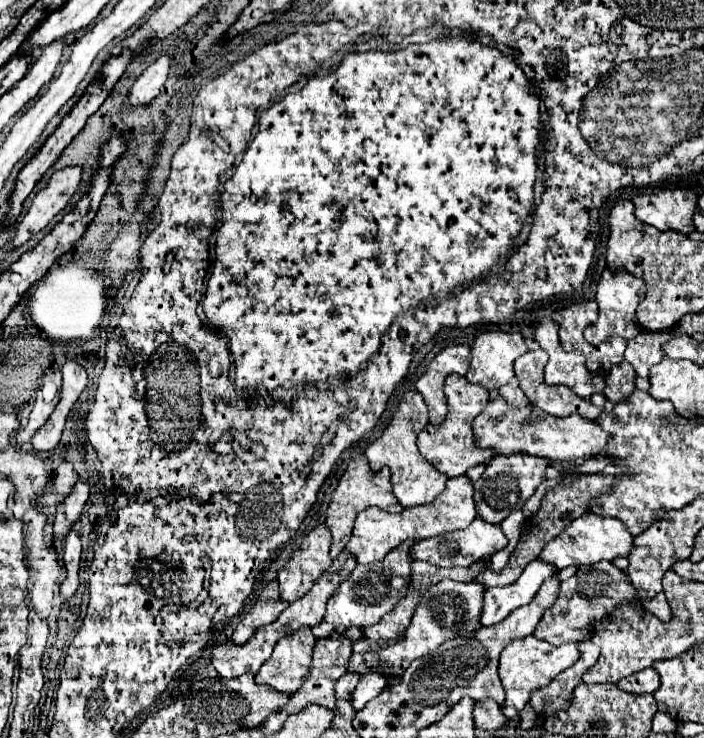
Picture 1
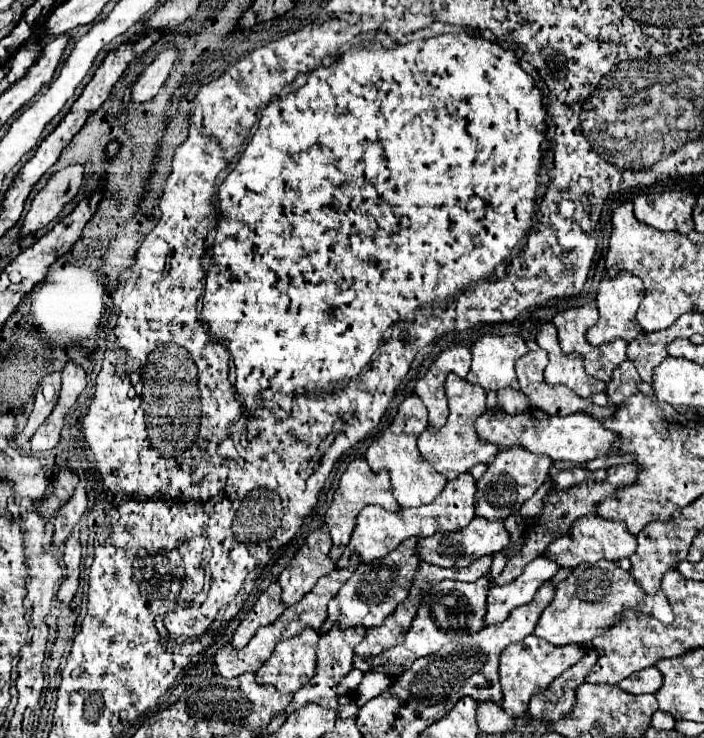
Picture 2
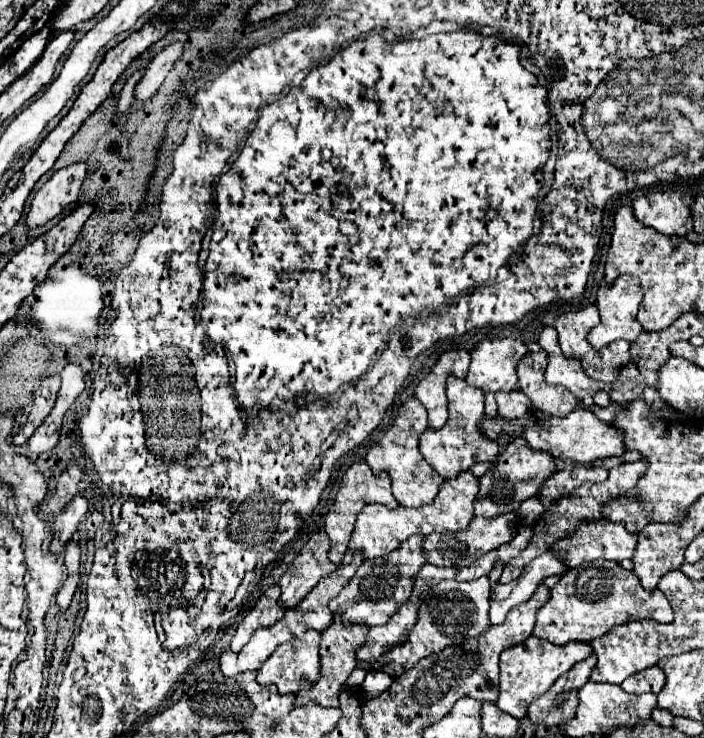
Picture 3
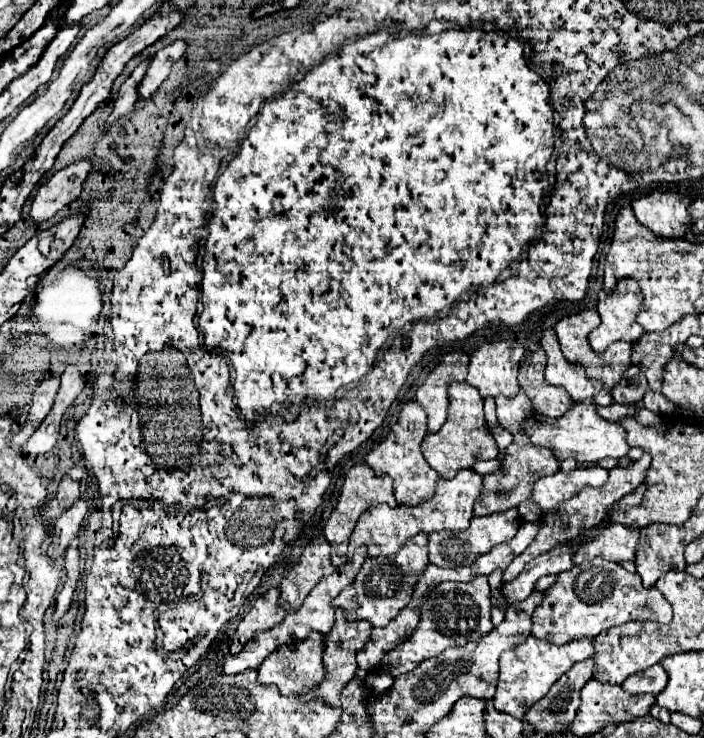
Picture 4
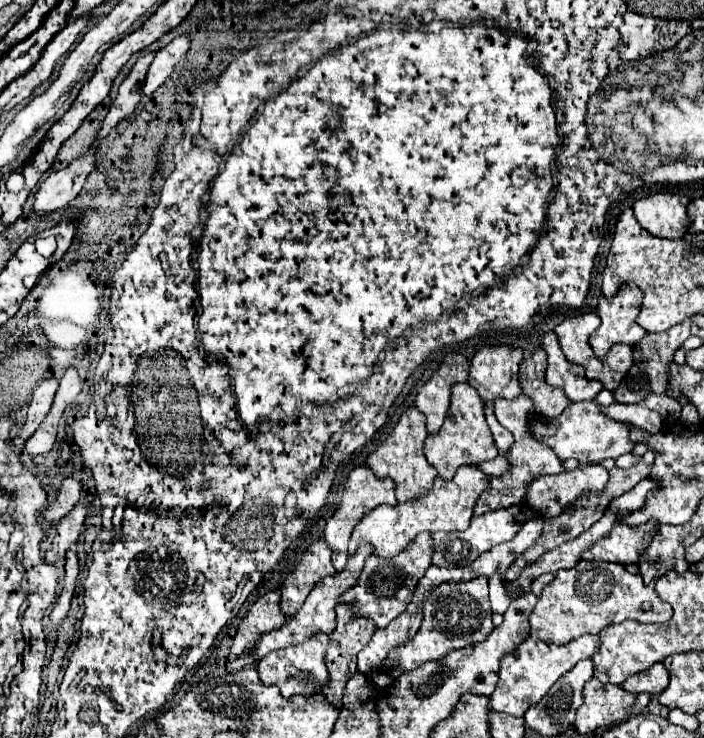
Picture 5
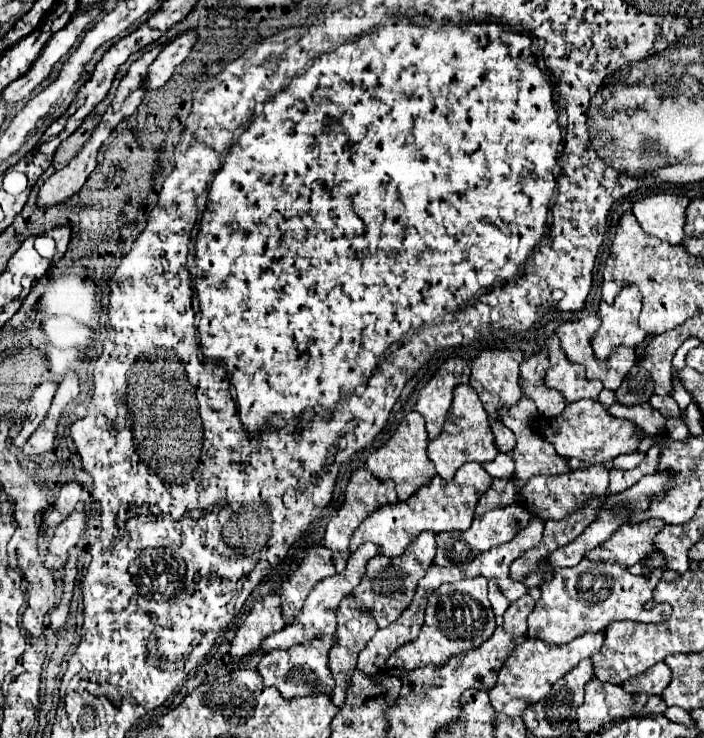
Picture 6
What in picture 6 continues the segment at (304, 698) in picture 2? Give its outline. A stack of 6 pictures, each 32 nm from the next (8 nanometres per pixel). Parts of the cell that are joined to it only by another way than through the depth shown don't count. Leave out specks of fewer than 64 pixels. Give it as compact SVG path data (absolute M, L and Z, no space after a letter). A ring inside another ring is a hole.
M346 598L340 602L340 610L338 612L338 628L336 628L336 638L334 638L334 644L328 652L328 666L330 666L330 672L332 672L332 678L334 678L334 688L332 688L332 694L330 694L330 700L334 706L342 706L344 704L344 696L346 696L346 686L348 686L348 680L352 678L352 672L356 670L356 658L358 658L358 652L366 646L366 642L376 634L378 626L374 622L374 618L368 614L368 612L360 612L358 610L358 602L354 598Z

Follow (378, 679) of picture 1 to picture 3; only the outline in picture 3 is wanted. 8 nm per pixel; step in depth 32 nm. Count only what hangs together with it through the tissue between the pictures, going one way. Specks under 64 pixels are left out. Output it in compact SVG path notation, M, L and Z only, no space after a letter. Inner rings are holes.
M370 670L366 674L366 678L364 678L364 682L360 684L360 692L364 694L362 702L366 702L366 700L370 700L370 698L374 698L378 694L382 694L390 684L392 684L392 678L386 672Z

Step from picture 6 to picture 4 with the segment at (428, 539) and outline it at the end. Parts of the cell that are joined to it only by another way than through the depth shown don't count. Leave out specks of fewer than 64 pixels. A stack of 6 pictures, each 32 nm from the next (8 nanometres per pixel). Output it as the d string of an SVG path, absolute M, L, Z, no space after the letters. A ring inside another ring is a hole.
M416 534L396 556L366 558L356 580L334 600L334 608L344 610L346 620L368 620L372 626L386 626L408 602L420 572L428 566L428 536Z

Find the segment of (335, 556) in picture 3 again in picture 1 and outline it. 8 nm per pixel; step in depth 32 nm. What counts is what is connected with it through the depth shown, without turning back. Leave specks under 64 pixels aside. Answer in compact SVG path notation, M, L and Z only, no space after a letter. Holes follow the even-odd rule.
M356 454L350 460L346 472L342 474L342 478L340 478L340 482L332 494L332 500L328 504L328 510L326 510L326 526L332 530L332 546L330 546L332 558L336 558L344 550L344 546L348 544L358 512L362 512L370 506L380 506L382 510L392 512L392 514L400 514L404 510L404 506L396 500L396 496L392 492L390 468L382 468L380 472L372 472L368 458L364 454Z

